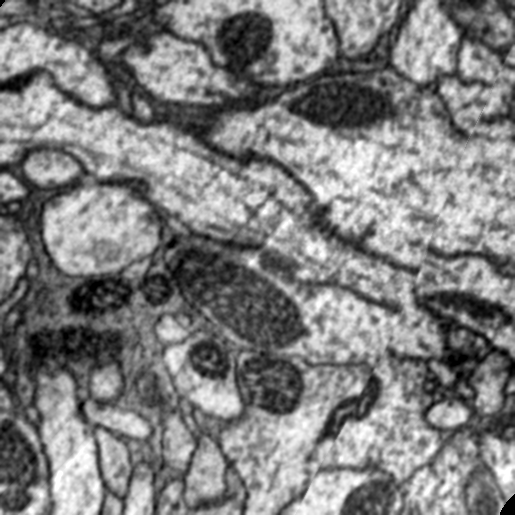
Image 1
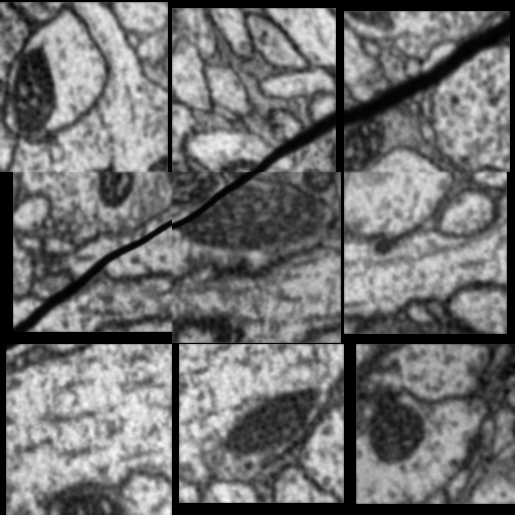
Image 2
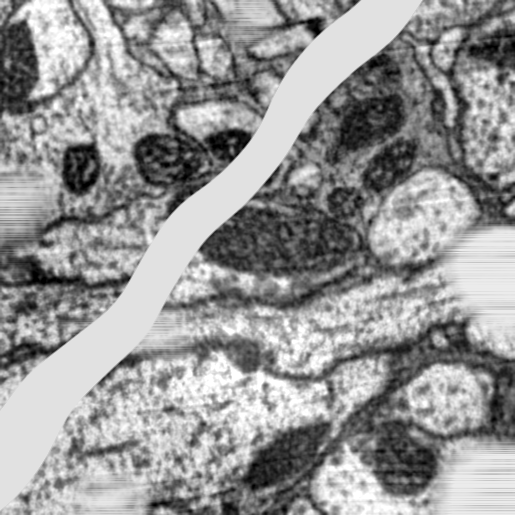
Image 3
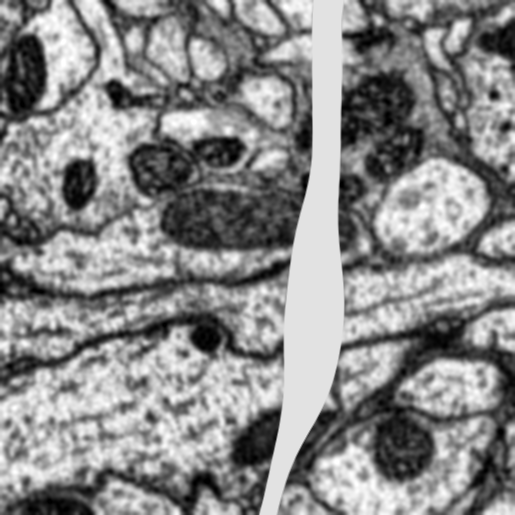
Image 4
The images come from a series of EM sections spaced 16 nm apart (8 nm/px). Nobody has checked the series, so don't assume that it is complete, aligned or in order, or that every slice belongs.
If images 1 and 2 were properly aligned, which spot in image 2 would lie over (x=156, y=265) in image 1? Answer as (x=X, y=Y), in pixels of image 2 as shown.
(x=331, y=198)

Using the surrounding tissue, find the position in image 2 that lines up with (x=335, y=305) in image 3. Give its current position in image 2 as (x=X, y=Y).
(x=306, y=274)

